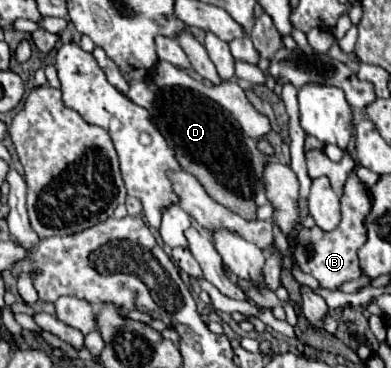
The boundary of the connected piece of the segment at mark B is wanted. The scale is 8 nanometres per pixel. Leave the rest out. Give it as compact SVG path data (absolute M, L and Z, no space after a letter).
M352 171L346 185L344 185L344 193L342 193L342 221L340 221L340 225L328 233L318 227L312 227L312 229L298 227L298 239L296 239L298 243L294 249L294 259L298 263L298 269L316 277L320 281L320 285L326 289L336 289L338 285L342 285L346 281L358 279L362 273L358 267L356 251L366 243L364 217L370 211L370 203L372 201L370 201L366 185Z

